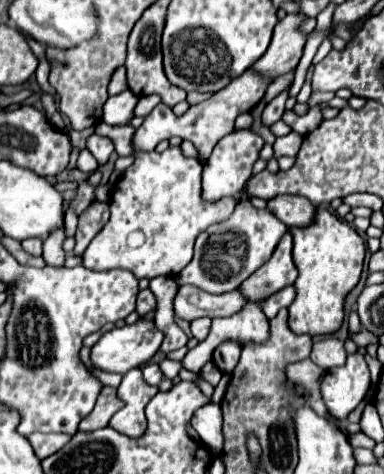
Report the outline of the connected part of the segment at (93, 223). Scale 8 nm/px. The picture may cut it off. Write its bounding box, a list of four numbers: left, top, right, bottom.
[74,204,110,258]

